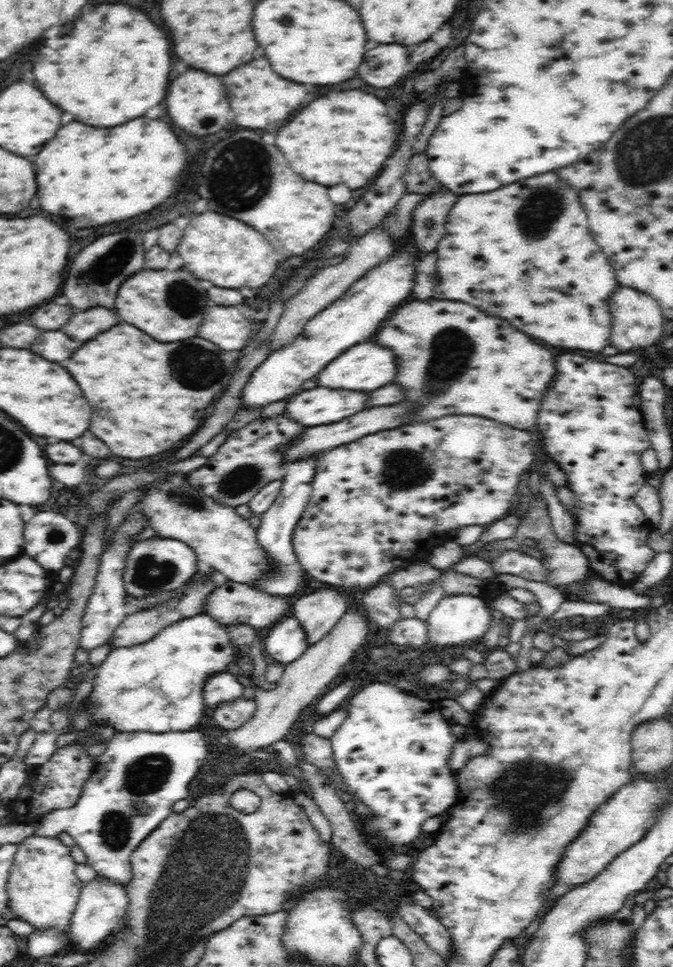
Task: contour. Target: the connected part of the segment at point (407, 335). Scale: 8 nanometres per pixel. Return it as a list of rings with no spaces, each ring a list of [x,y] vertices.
[[[434,298],[412,300],[398,306],[372,340],[394,351],[396,376],[392,384],[406,388],[406,400],[418,406],[412,420],[422,422],[446,414],[476,414],[523,431],[537,430],[541,398],[552,386],[556,358],[548,348],[536,344],[508,320],[488,316],[460,301]]]

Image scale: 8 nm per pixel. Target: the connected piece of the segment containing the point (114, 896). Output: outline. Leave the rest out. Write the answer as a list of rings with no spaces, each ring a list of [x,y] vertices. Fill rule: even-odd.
[[[96,877],[86,883],[80,893],[75,911],[71,916],[69,943],[78,951],[96,951],[103,948],[106,938],[122,925],[126,916],[129,898],[122,884],[109,882],[107,878]]]

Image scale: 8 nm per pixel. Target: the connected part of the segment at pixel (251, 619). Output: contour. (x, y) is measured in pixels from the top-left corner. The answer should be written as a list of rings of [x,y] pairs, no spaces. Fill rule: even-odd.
[[[223,580],[223,583],[213,590],[213,594],[205,603],[203,613],[208,614],[226,628],[228,625],[240,623],[242,626],[257,630],[271,626],[290,615],[292,608],[288,597],[271,596],[263,590],[253,588],[252,585]]]

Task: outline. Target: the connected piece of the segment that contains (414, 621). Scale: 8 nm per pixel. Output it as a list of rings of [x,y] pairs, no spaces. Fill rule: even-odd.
[[[417,617],[396,620],[396,623],[392,624],[387,631],[390,642],[394,645],[417,650],[423,649],[429,642],[426,621]]]

